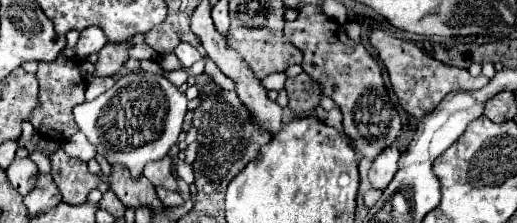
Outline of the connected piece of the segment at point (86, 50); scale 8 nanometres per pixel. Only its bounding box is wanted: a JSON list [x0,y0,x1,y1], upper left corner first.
[62,27,106,61]

